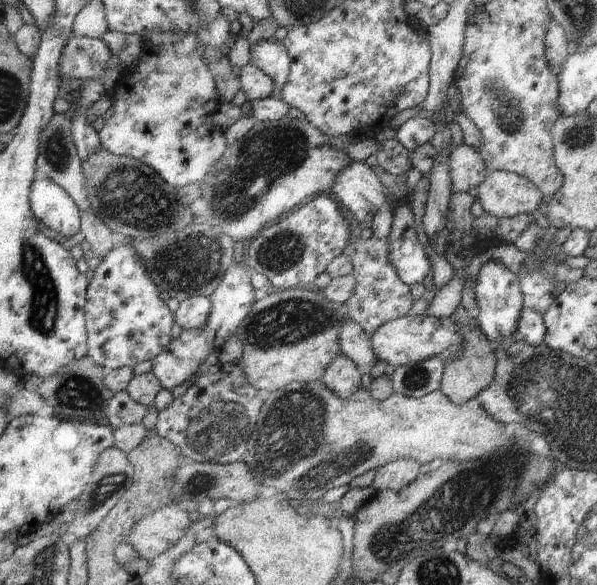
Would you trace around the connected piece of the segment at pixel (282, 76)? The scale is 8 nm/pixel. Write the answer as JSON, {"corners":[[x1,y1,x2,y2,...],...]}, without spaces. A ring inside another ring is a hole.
{"corners":[[263,40,251,47,251,53,251,63,272,79,275,86,274,97,279,97,291,75,288,51,280,41]]}

